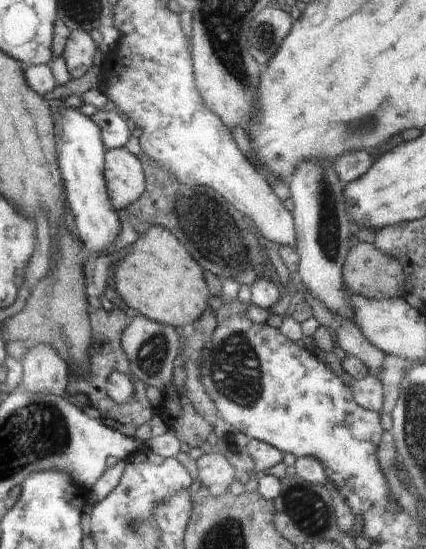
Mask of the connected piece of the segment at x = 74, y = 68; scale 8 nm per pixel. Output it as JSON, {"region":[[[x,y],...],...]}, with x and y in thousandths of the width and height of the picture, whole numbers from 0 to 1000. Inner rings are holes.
{"region":[[[169,55],[157,69],[146,104],[167,142],[190,142],[218,118],[218,102],[228,95],[223,75],[197,55]]]}

